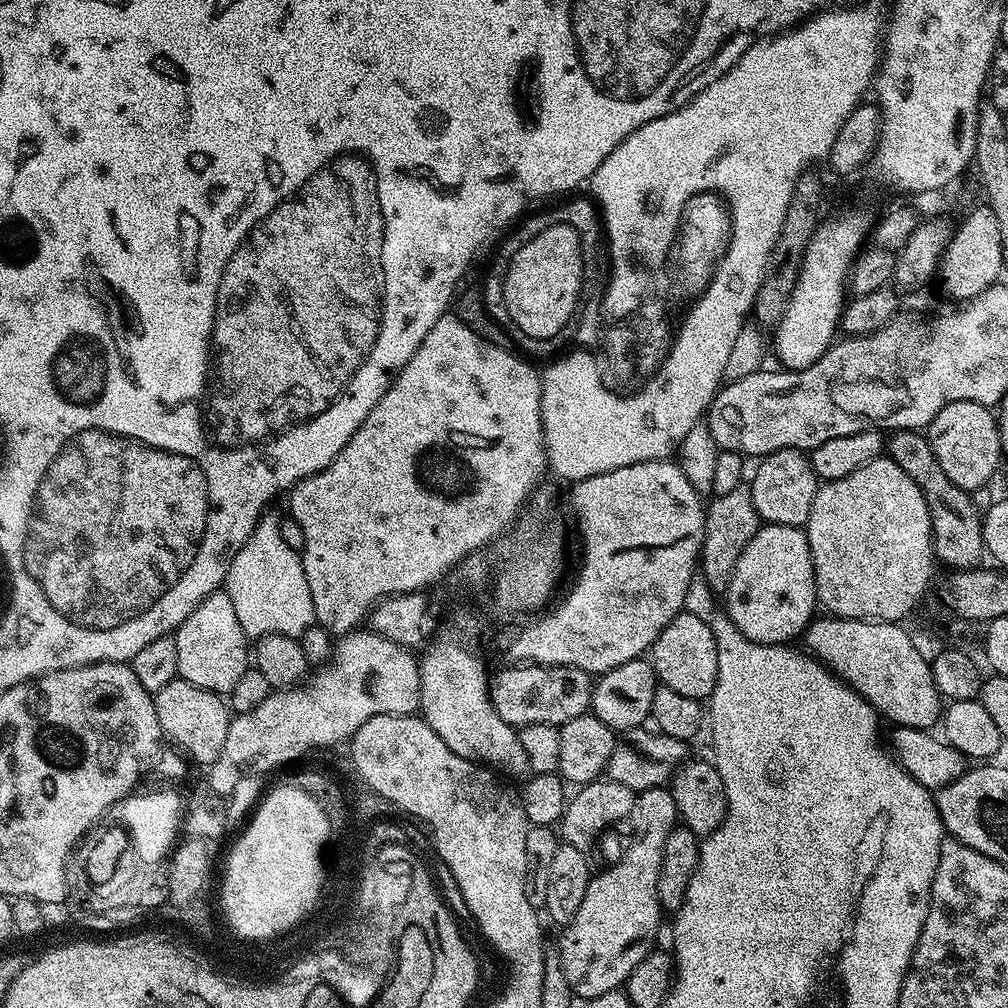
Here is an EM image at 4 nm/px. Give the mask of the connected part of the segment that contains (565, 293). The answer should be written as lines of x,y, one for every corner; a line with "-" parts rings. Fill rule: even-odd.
560,224
556,226
549,226
546,230
543,230
542,234
537,234
530,242
526,242
522,246
522,250
519,250
512,259
508,261
508,273
504,276
504,304
506,309
510,312
510,318
515,322
519,330
522,330
523,334
528,334
530,338
536,339
548,339
554,338
564,327
573,323
572,315
576,312
576,304
581,303
580,288
583,286
583,258
582,258
582,246
580,245
580,236
569,225

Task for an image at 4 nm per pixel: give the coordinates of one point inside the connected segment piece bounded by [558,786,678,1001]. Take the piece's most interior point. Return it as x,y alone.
615,928

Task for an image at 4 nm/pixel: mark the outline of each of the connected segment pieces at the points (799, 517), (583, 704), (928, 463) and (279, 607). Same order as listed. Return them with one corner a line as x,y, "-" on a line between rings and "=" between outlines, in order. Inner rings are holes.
787,448
772,452
757,464
760,465
752,476
750,487
754,510
758,510
761,521
764,524
781,524
795,528
807,525
810,506
818,487
811,459
799,448
=
531,662
525,663
523,666
512,666
516,668
504,668
500,673
491,677
488,685
488,693
494,702
494,710
498,710
498,718
502,718
502,722
512,725
513,728
519,730
530,726
531,724
554,724
561,725
570,722
570,718
578,718
579,716
589,715
592,707
592,685
594,683
593,677
586,670
578,670
574,666
550,666
549,664
533,664
=
916,430
896,432
887,441
887,455
914,478
914,482
922,490
926,498
928,513
932,519
932,551
935,559
949,564
952,570
975,569
980,559
985,559
984,539
982,538
982,508
976,505
973,493
962,490
946,478
942,466
938,466
938,458
934,458
934,450
930,450
927,435
=
265,511
261,515
250,538
244,539
244,543
231,553
230,566
226,578
222,581
222,588
227,592
230,602
234,602
234,614
238,614
238,622
245,636
259,638
270,634
282,634
299,638
308,627
316,624
314,598
310,598
310,585
306,583
306,570
301,553
286,546
280,529
281,513
272,511

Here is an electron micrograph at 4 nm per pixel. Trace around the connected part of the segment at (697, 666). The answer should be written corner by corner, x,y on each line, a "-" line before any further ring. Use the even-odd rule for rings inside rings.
687,610
680,611
658,634
650,649
650,659
657,681
686,698
707,701
714,682
718,682
718,642
714,642
710,626

